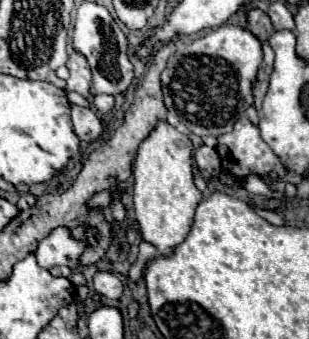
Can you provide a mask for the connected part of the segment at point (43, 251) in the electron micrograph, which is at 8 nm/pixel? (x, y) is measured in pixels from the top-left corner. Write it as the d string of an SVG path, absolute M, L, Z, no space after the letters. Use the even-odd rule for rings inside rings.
M56 227L50 231L48 237L44 237L38 243L36 259L38 265L44 269L50 269L54 265L68 265L70 269L76 269L80 265L80 257L88 245L94 245L94 229L88 227L86 235L82 239L74 237L68 227Z

